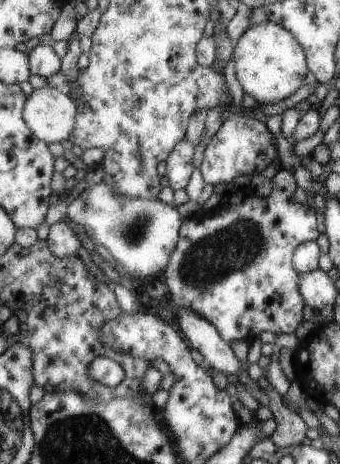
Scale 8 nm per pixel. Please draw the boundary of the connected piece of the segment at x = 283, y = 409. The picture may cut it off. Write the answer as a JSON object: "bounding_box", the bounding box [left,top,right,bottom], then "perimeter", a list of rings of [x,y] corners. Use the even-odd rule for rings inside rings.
{"bounding_box":[264,387,306,448],"perimeter":[[[270,387],[264,390],[269,399],[270,411],[273,413],[273,418],[276,420],[276,427],[269,435],[272,443],[276,447],[285,448],[286,446],[297,446],[300,443],[306,442],[306,423],[298,414],[295,414],[290,408],[283,404],[282,396]]]}

